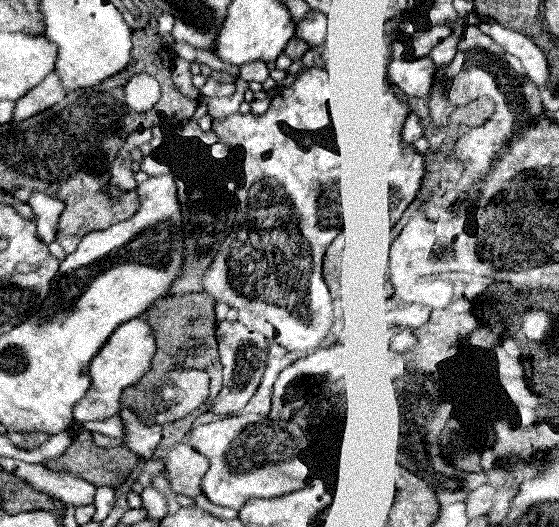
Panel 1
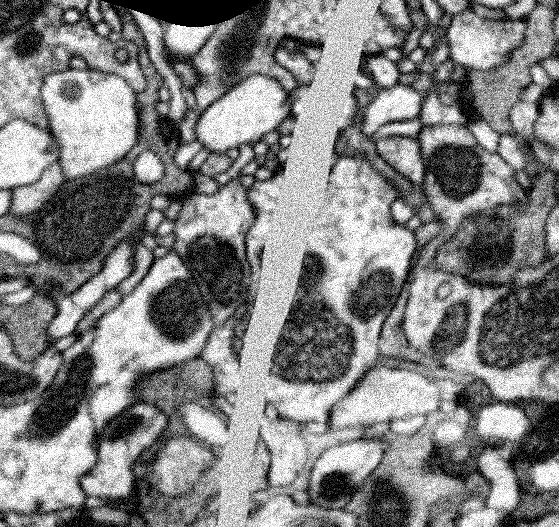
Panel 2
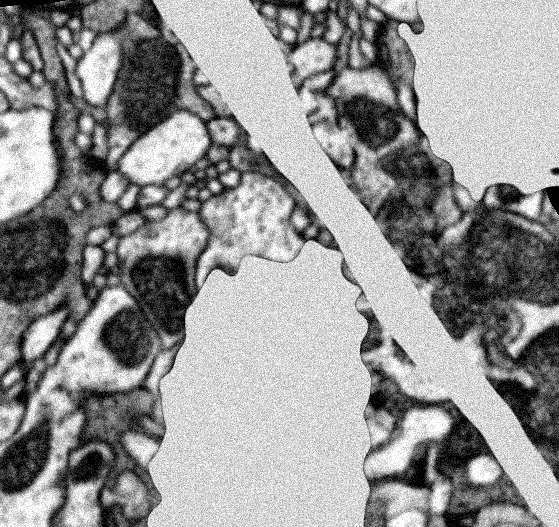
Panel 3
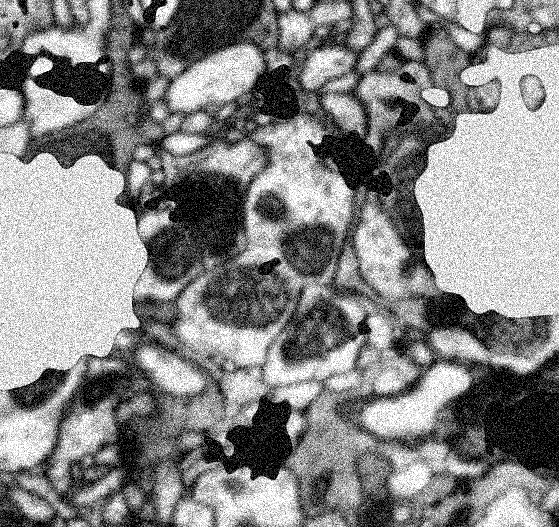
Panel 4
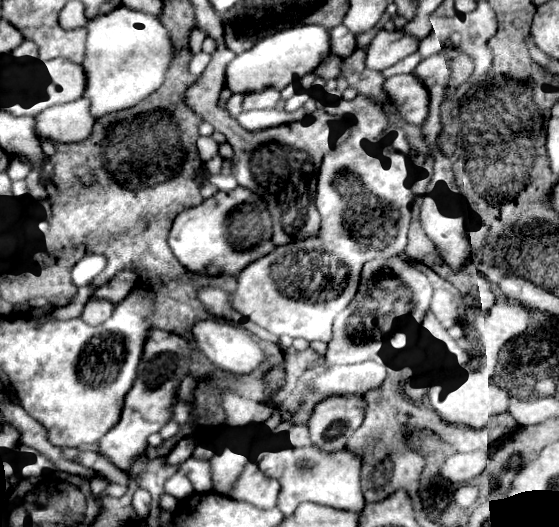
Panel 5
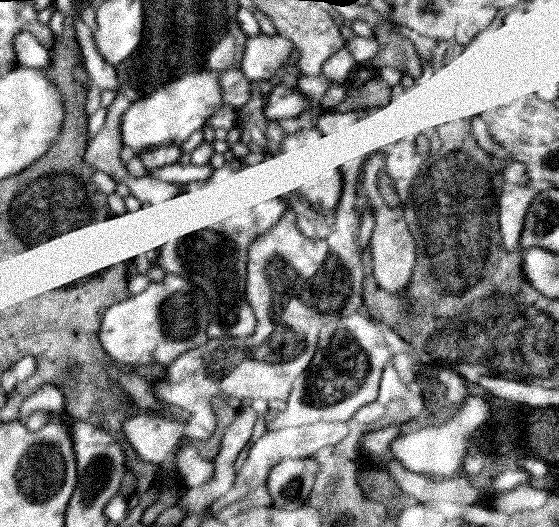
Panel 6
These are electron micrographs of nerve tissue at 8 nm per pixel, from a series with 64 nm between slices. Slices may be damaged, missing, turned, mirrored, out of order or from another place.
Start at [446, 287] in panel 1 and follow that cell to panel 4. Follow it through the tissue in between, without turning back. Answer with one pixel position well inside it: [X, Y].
[326, 338]

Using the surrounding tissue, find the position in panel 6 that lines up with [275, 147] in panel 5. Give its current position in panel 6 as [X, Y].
[200, 234]

